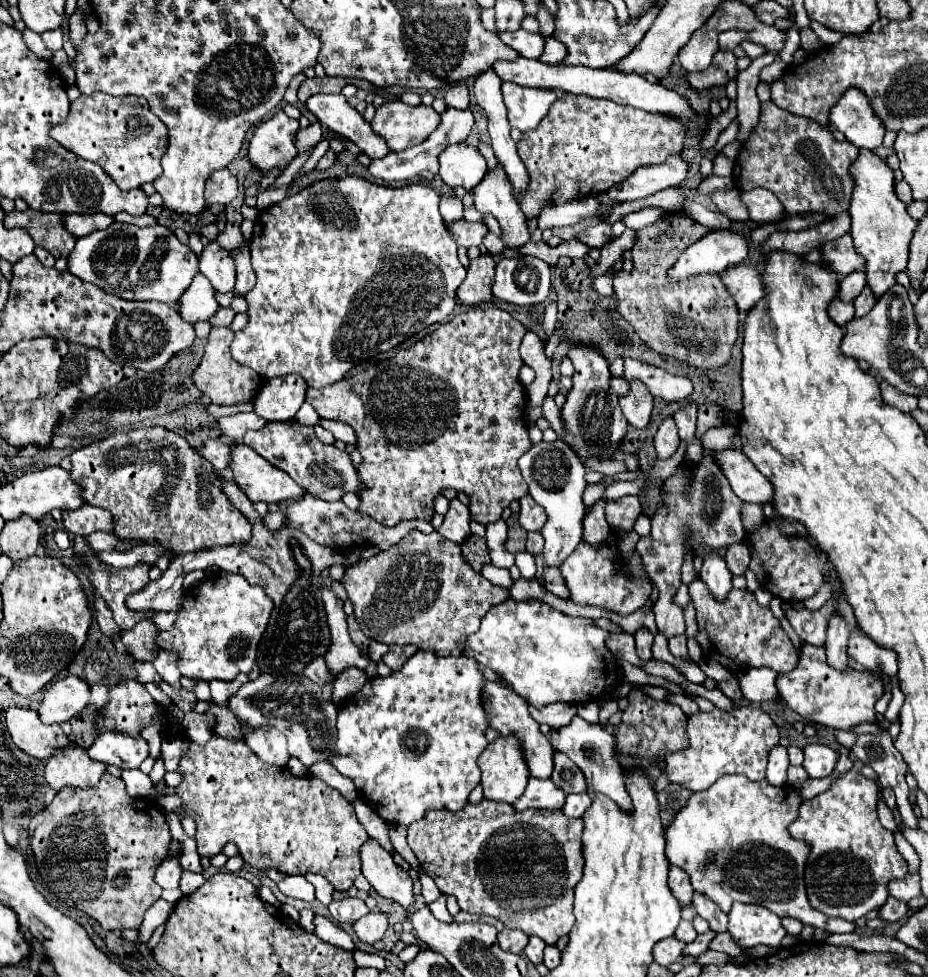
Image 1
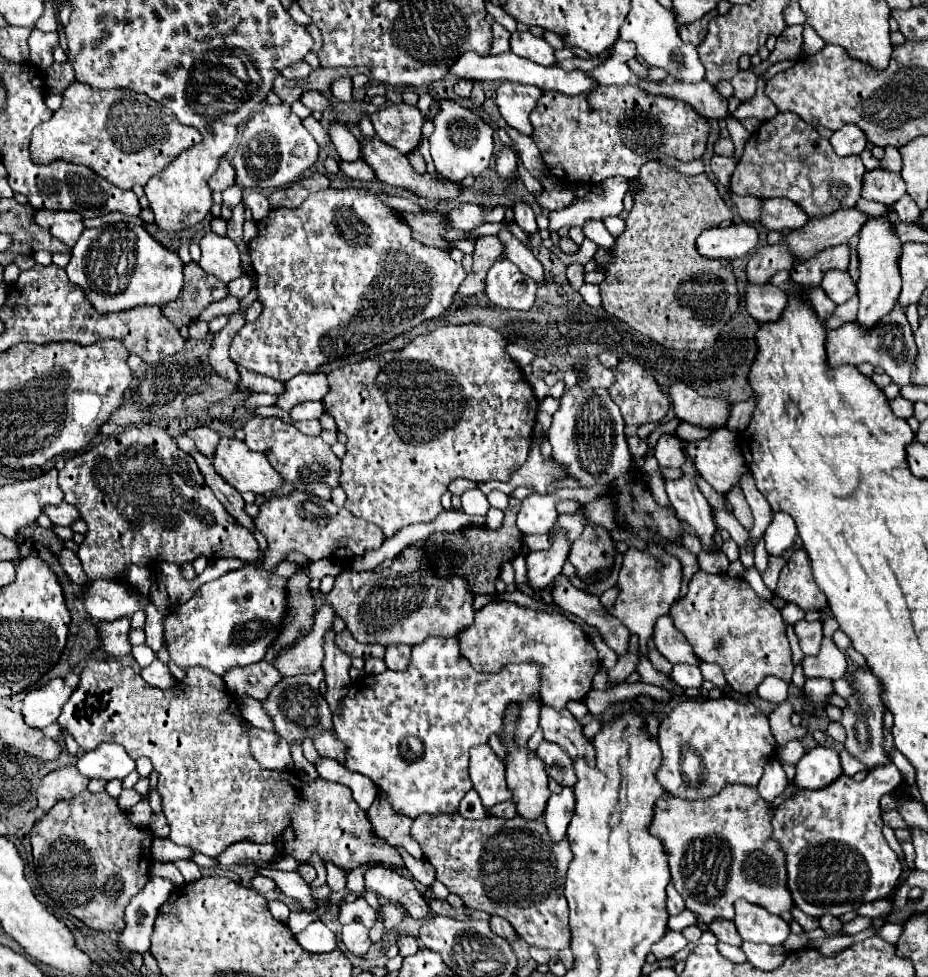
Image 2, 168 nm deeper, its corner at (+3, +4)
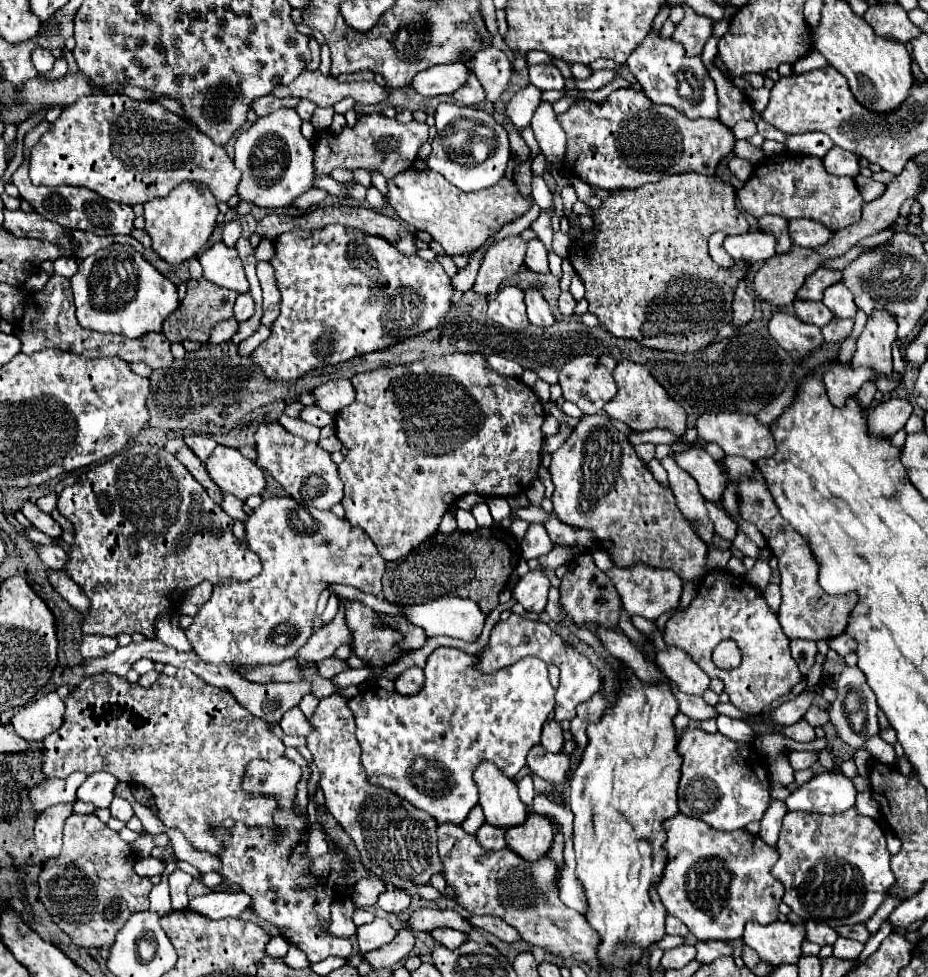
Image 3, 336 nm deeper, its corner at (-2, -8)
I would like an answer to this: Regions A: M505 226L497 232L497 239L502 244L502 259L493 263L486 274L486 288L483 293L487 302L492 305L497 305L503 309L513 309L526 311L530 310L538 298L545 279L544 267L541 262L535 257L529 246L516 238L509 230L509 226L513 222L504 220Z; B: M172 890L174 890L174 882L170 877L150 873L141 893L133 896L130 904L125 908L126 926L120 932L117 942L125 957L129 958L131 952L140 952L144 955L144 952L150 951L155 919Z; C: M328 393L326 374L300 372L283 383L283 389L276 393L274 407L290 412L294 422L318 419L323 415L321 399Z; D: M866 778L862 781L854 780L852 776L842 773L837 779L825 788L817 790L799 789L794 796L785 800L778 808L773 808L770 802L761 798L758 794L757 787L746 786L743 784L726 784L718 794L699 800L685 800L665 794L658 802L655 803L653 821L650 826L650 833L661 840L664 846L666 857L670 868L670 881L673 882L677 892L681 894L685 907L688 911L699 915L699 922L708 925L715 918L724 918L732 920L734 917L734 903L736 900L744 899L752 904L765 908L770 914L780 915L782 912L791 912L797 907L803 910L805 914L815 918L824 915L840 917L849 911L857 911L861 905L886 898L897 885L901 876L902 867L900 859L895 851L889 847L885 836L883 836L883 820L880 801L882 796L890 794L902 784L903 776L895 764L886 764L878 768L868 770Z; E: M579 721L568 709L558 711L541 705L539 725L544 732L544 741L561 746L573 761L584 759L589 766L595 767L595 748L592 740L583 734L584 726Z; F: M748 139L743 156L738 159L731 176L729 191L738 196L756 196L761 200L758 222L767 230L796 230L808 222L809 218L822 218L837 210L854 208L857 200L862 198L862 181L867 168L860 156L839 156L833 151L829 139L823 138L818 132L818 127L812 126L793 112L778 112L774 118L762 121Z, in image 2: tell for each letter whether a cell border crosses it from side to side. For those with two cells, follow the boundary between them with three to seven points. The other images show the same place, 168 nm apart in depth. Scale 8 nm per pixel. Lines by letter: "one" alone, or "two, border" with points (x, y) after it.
A: two, border (502, 257), (514, 263), (526, 275), (531, 277), (540, 288)
B: one
C: two, border (319, 401), (301, 401), (290, 412)
D: two, border (776, 808), (771, 819), (772, 836), (784, 852), (786, 883), (796, 906)
E: one
F: two, border (761, 201), (765, 197), (786, 197), (809, 217)

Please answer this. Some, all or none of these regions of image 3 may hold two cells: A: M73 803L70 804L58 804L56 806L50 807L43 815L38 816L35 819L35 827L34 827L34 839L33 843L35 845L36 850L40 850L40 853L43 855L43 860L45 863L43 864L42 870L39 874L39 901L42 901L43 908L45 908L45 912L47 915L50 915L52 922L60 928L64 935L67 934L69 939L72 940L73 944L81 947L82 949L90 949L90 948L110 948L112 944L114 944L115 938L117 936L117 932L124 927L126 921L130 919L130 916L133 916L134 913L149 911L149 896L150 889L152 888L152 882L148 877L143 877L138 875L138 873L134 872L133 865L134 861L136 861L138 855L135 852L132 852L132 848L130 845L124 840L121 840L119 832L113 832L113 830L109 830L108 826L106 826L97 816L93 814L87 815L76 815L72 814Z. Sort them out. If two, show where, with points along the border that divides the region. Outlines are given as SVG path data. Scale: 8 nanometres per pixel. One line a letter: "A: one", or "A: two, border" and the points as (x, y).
A: two, border (71, 813), (63, 824), (60, 854), (56, 858), (45, 861)

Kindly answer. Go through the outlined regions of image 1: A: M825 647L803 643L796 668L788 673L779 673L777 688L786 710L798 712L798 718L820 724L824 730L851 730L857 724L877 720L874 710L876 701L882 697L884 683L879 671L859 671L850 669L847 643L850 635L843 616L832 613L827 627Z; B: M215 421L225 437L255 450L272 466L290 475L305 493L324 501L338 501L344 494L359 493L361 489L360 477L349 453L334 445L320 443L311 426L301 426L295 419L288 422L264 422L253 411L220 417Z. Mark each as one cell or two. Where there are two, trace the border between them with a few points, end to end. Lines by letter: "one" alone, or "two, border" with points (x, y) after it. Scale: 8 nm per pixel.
A: two, border (825, 647), (825, 660), (829, 665), (836, 669), (849, 670)
B: two, border (264, 422), (259, 429), (249, 429), (243, 435), (243, 442)

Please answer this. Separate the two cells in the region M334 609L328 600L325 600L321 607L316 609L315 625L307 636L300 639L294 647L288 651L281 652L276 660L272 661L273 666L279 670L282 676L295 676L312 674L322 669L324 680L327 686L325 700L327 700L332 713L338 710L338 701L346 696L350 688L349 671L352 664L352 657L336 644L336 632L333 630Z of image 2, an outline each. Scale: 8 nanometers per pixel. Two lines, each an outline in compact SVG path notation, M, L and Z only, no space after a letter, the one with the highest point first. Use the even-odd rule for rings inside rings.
M328 600L316 609L315 625L307 636L300 639L294 647L281 652L273 666L282 676L312 674L321 669L324 659L323 641L326 629L333 626L334 609Z
M332 628L326 629L323 641L324 659L321 669L327 686L325 700L327 700L332 713L338 710L338 701L346 696L350 688L349 671L352 657L336 644L336 632Z

